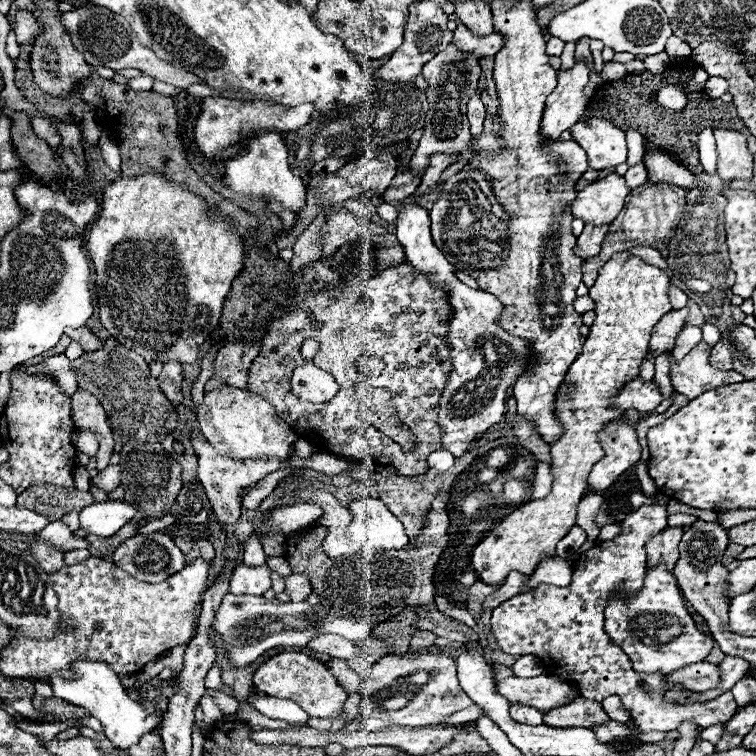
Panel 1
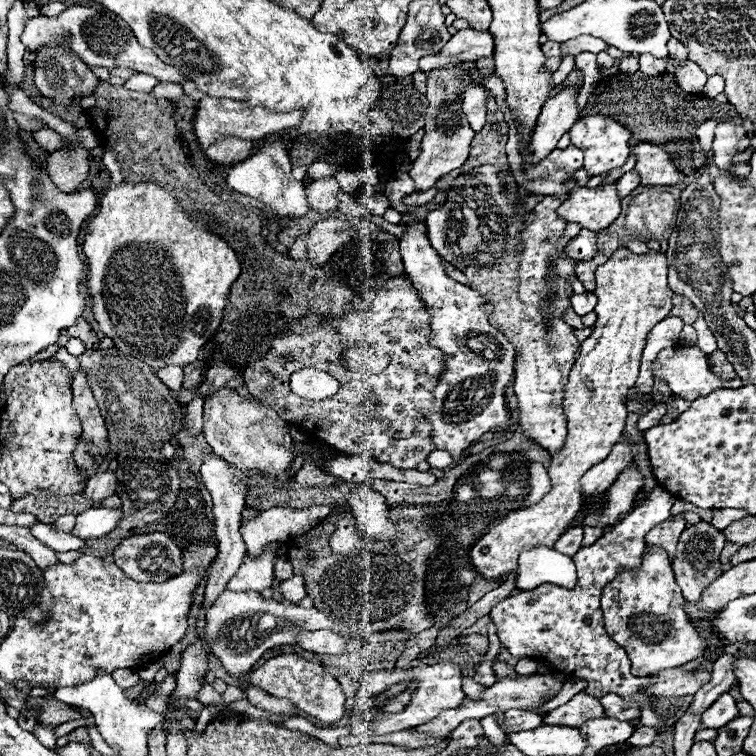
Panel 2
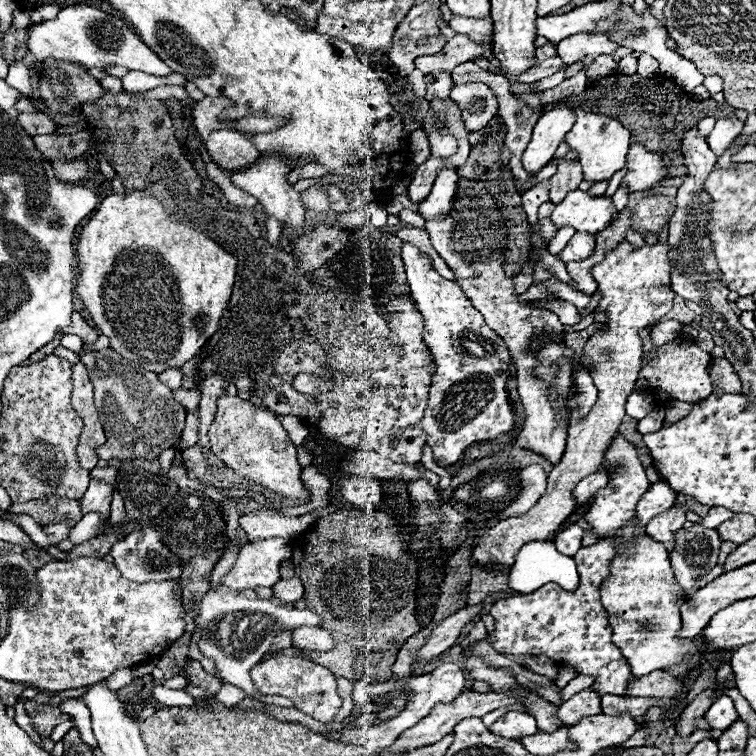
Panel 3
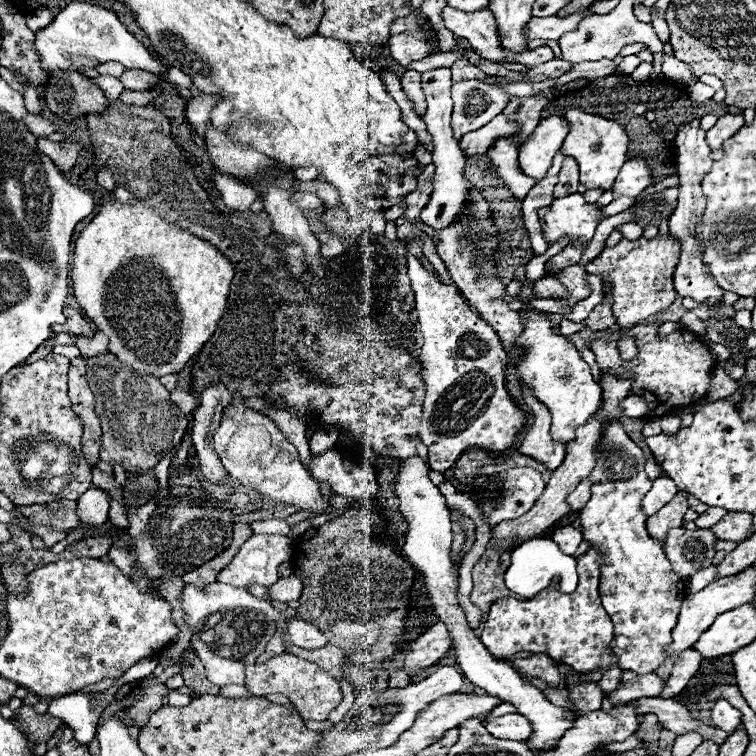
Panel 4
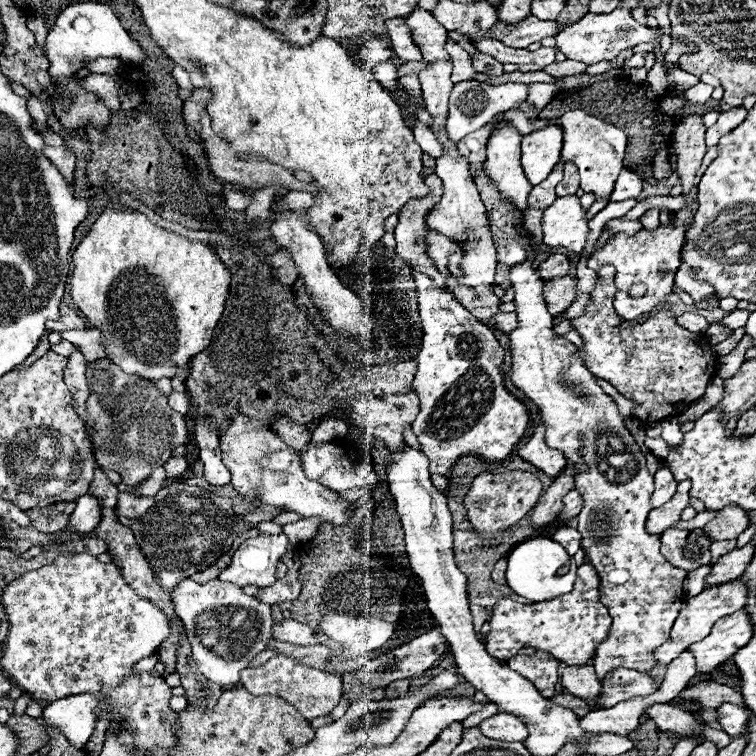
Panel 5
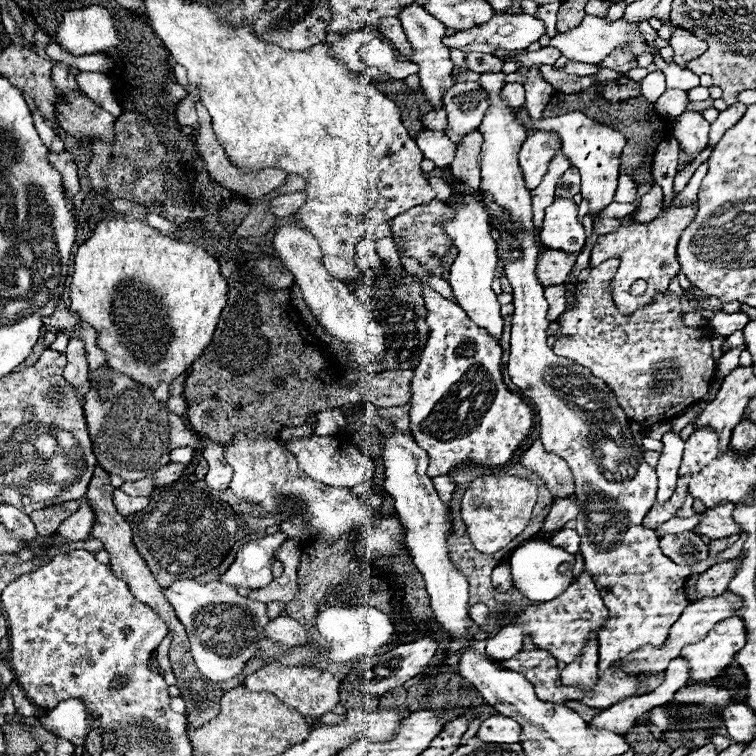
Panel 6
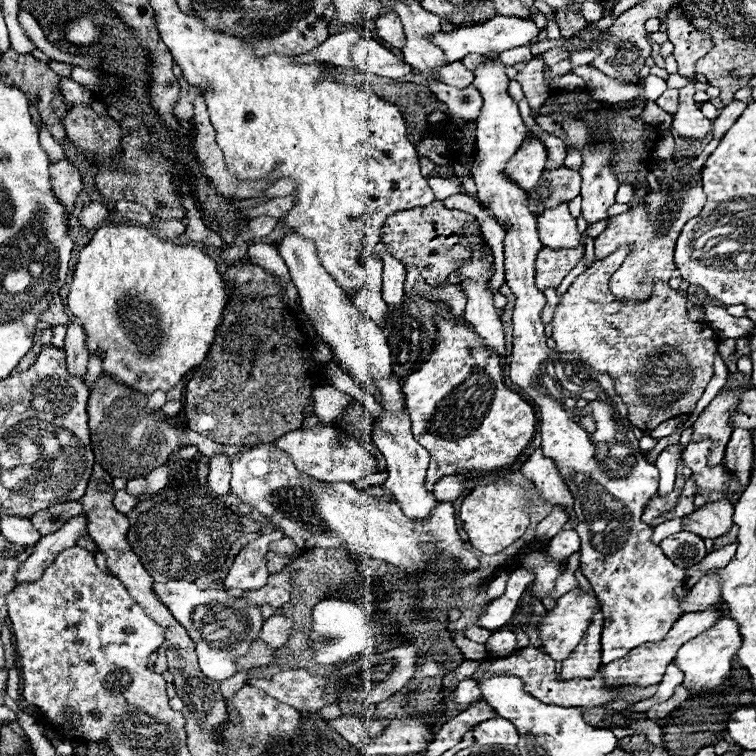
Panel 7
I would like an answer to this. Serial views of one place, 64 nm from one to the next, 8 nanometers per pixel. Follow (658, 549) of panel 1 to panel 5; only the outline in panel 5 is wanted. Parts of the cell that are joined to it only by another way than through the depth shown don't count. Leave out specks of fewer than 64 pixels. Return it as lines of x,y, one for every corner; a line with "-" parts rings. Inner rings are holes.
685,480
680,482
677,486
676,494
664,504
664,506
658,506
654,508
650,514
648,514
648,520
646,520
646,530
650,534
662,534
668,526
672,526
674,522
680,520
680,514
684,510
684,506
688,506
690,495
689,490
691,482

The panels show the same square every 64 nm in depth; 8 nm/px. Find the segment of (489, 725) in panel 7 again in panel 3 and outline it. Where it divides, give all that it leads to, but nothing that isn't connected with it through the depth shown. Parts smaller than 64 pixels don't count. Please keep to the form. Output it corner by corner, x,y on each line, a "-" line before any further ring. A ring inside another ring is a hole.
508,712
490,726
490,732
502,738
520,740
528,734
536,734
536,720
526,712

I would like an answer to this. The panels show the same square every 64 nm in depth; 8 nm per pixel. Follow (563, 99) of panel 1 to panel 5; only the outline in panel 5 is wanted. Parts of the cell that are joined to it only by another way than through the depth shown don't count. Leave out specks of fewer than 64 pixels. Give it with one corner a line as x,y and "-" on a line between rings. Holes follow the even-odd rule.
548,126
522,138
522,168
532,186
540,184
554,168
562,150
560,126

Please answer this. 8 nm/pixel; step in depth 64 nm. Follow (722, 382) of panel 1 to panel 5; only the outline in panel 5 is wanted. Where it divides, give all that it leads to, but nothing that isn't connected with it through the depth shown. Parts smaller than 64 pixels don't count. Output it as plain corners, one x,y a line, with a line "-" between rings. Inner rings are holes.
602,266
596,276
598,280
590,292
590,304
580,318
570,320
572,328
582,338
582,348
578,348
580,360
594,376
610,382
624,398
638,406
638,410
632,412
638,420
659,422
684,412
704,396
708,382
716,374
716,358
710,342
706,342
704,334
682,328
676,316
672,316
670,302
640,324
626,322
612,306
614,266

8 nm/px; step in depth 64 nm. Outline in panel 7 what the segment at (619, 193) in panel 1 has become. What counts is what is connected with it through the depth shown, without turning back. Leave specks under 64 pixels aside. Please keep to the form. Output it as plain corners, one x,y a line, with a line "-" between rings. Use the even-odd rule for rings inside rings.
568,204
556,208
546,208
538,216
538,236
546,248
570,248
580,244
580,232
576,230
576,220
570,216

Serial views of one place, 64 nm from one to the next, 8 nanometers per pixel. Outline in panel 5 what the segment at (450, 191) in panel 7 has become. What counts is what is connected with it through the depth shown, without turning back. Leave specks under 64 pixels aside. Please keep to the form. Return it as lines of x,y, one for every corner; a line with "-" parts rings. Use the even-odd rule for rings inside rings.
434,174
426,176
424,182
432,188
432,194
422,200
412,200
410,206
406,206
406,210
400,212
400,220
394,230
394,236
398,242
396,252
398,252
398,256
402,256
402,260
412,270
418,270
418,272
430,276
432,280
438,280
438,278
442,278
442,274
436,270
432,260
426,256
424,246
418,244
418,240
424,236
426,210
432,208
442,196
442,182
438,178
434,178

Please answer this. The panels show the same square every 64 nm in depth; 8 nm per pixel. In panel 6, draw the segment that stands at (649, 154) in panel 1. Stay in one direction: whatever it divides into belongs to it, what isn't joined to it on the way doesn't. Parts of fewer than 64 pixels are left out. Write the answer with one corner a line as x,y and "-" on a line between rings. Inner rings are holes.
620,176
616,202
634,202
634,200
636,200
636,182
630,176

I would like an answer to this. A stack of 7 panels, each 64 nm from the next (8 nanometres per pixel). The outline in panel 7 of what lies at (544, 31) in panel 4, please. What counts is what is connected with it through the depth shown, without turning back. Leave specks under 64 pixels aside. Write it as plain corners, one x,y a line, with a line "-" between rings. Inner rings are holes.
494,16
490,22
474,28
456,28
452,32
432,34
432,42
444,52
444,62
452,64
462,60
466,54
488,54
488,52
504,52
516,46
524,46
538,36
540,28
532,20
512,18
512,16

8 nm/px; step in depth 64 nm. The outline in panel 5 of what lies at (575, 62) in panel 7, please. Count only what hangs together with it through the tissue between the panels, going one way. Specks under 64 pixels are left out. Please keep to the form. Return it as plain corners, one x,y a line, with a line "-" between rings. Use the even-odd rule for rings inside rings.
614,10
610,14
586,14
580,22
566,26
562,32
556,34
556,46
568,60
578,60
586,64
596,64
608,58
616,58
626,48
632,48
642,42
654,40
656,30
640,26
632,16
630,10

